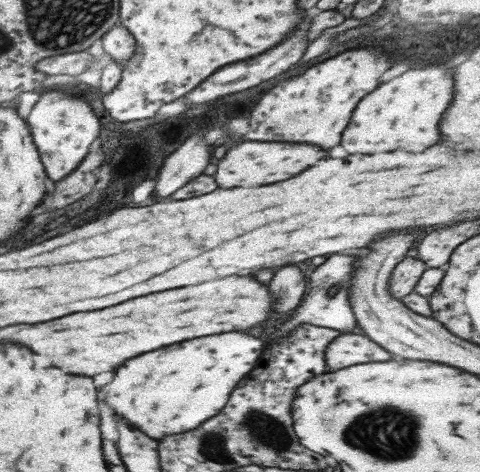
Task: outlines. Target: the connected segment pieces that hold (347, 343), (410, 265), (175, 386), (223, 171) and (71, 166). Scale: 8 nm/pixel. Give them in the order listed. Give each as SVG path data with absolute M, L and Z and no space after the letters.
M341 334L333 338L325 348L325 366L331 370L363 362L381 362L389 358L389 352L381 350L379 344L371 342L367 336L361 334Z
M403 258L391 272L389 292L399 300L407 294L413 294L417 282L425 270L427 270L425 262L421 262L417 258Z
M223 332L185 340L167 348L145 352L115 370L109 384L101 388L103 402L127 424L161 442L167 434L181 434L217 416L229 402L237 382L257 364L263 342L259 338Z
M241 142L225 152L225 156L217 164L215 184L217 188L235 188L235 186L263 186L273 184L277 180L285 180L295 176L297 172L311 166L315 160L321 160L325 154L319 148L309 144L261 144L261 142Z
M57 88L41 92L39 102L31 108L25 122L31 132L33 144L37 146L47 178L55 184L65 180L65 176L69 176L81 164L81 160L89 154L89 146L93 144L93 140L99 138L99 122L91 114L89 104L85 104L85 100L79 96L71 96L65 92L61 94Z

